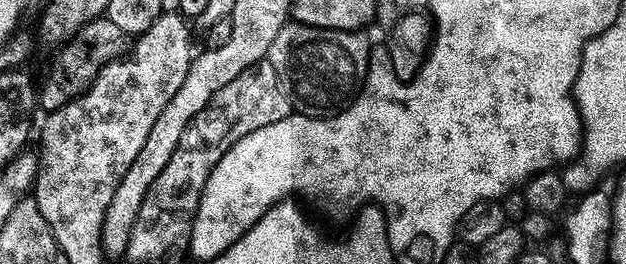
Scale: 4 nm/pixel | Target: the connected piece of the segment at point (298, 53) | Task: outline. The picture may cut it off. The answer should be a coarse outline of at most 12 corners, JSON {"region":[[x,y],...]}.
{"region":[[289,21],[266,61],[295,113],[332,118],[374,49],[359,30]]}

